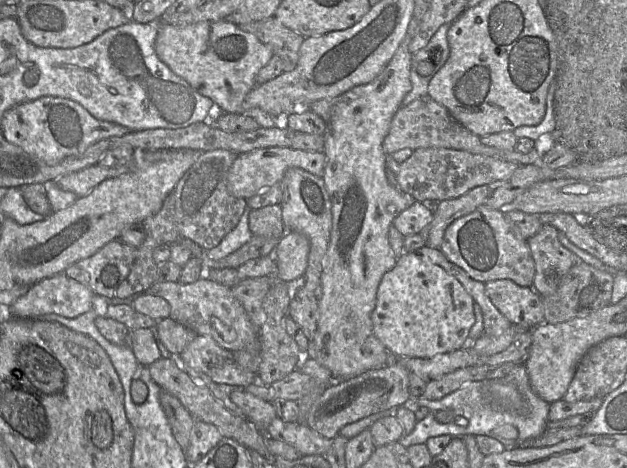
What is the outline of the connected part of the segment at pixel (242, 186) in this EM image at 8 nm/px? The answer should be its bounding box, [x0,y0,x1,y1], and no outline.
[227,147,326,199]

